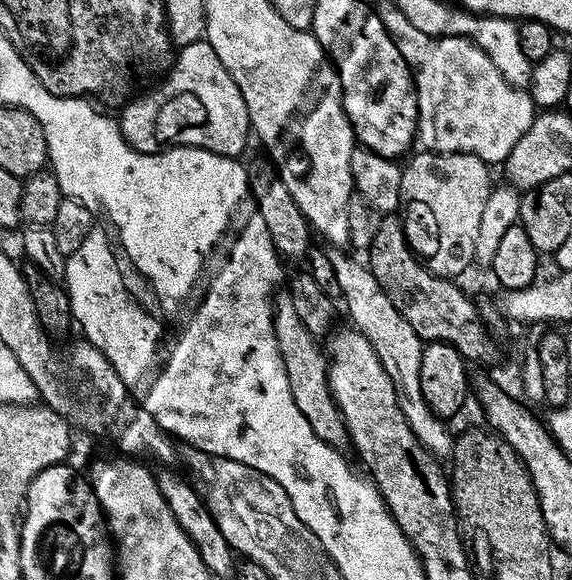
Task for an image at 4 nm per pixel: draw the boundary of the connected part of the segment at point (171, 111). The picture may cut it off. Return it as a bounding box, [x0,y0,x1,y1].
[120,40,252,158]

